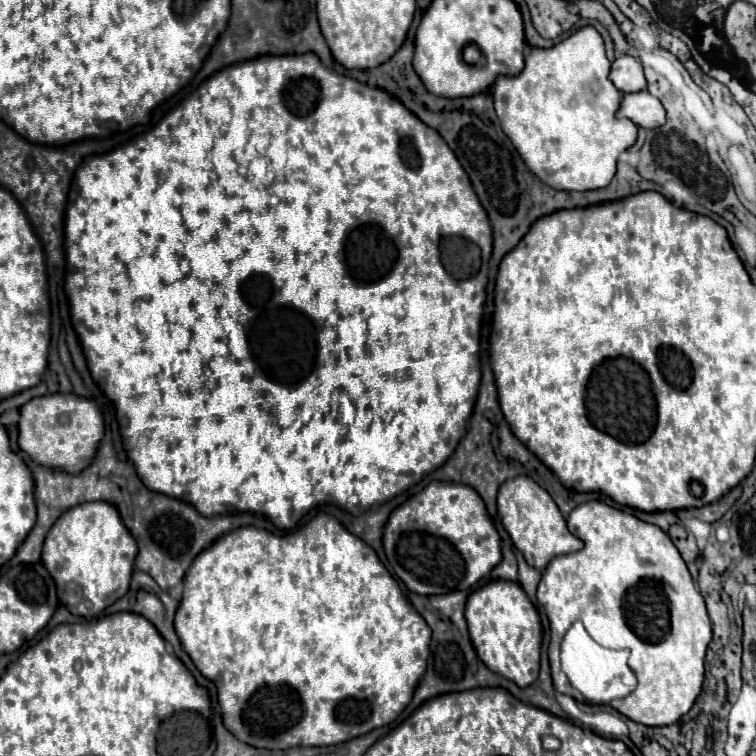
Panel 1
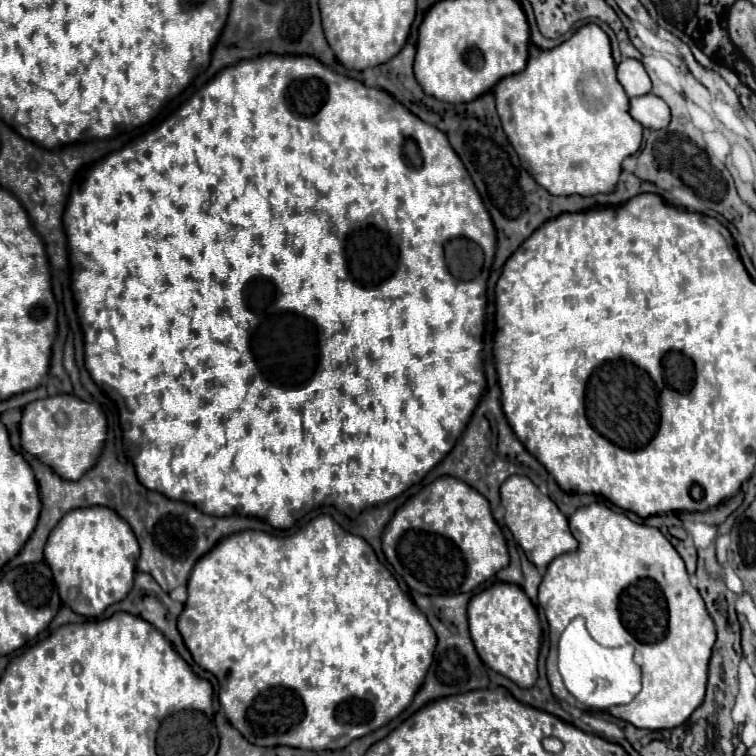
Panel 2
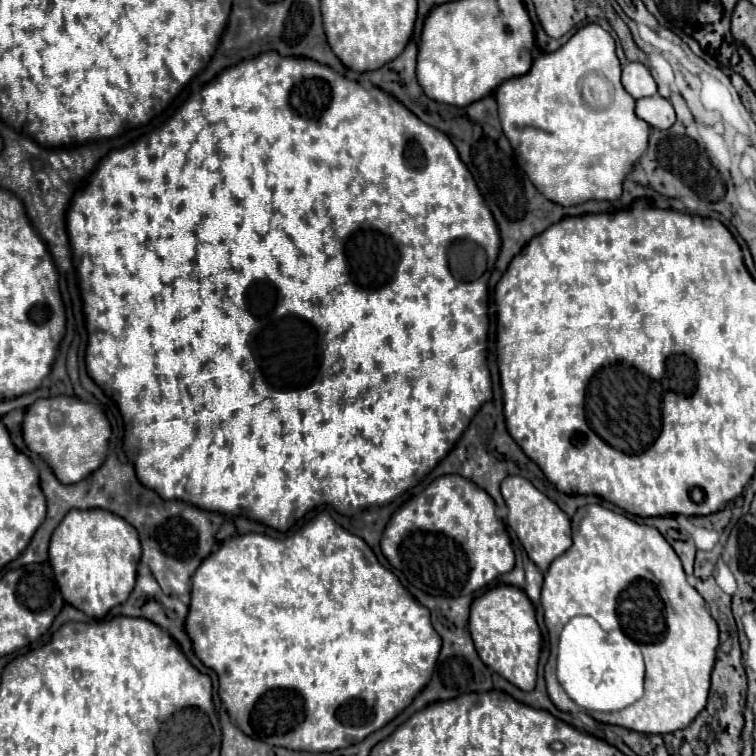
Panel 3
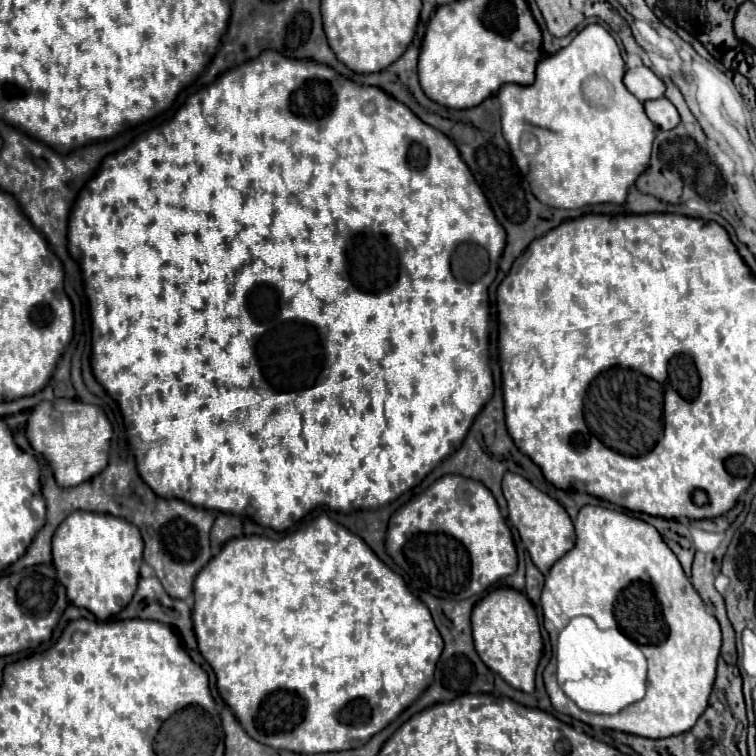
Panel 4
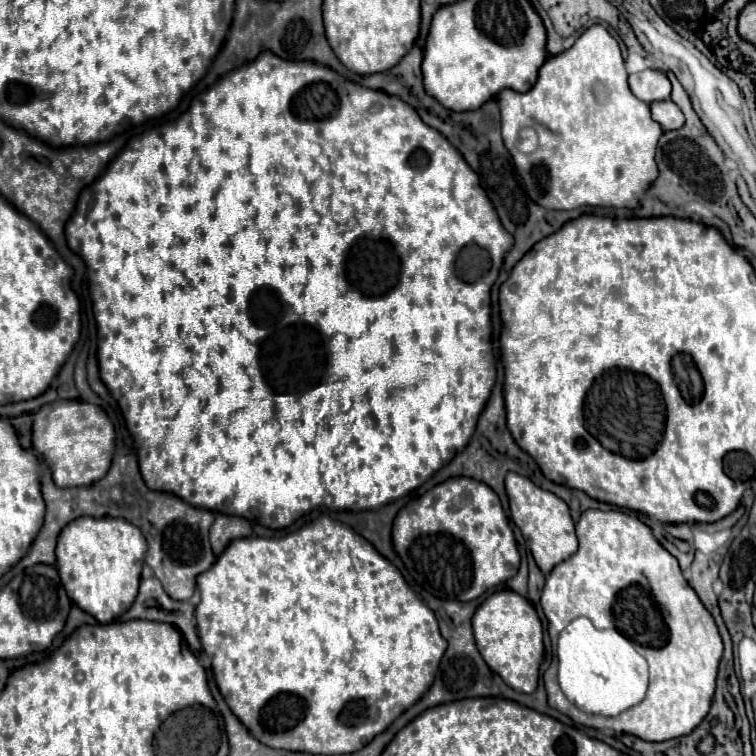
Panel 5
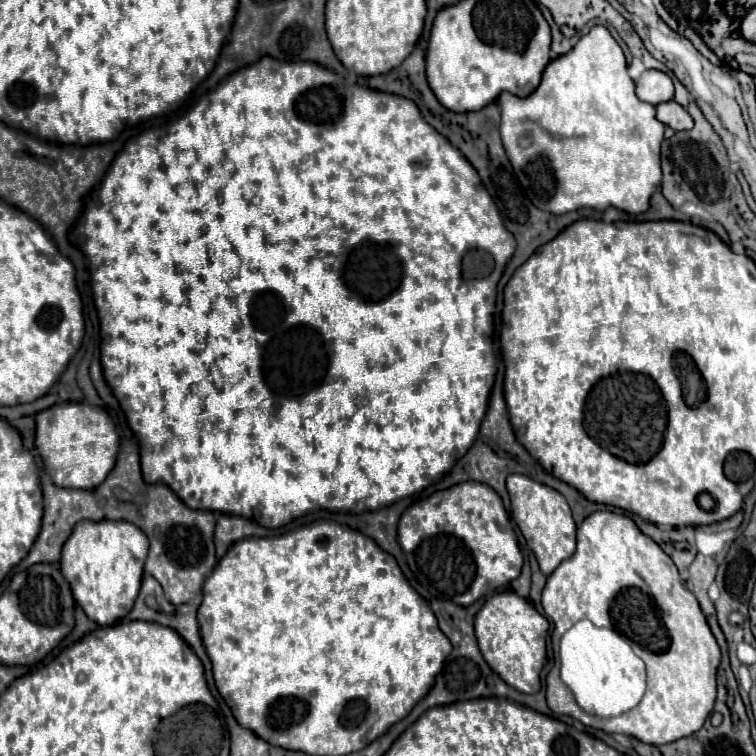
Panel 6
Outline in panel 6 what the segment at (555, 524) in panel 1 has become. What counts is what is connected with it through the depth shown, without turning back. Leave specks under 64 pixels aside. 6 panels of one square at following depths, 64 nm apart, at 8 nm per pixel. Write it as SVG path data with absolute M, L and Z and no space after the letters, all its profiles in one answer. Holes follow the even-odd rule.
M512 474L506 480L510 502L512 502L512 518L522 530L522 536L526 538L528 546L536 554L536 560L540 564L540 570L544 576L550 576L556 566L570 558L576 550L576 524L570 512L570 506L566 498L556 492L554 488L534 482L528 476L522 474Z

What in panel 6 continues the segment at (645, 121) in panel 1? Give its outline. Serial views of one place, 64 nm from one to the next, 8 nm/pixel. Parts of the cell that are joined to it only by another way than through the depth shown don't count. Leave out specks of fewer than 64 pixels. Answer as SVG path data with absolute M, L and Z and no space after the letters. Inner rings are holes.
M674 100L670 102L664 102L664 104L658 104L656 106L656 118L660 122L664 122L666 126L674 128L676 132L678 130L690 130L694 126L694 120L692 116L686 112L686 108L682 108L680 104L676 104Z

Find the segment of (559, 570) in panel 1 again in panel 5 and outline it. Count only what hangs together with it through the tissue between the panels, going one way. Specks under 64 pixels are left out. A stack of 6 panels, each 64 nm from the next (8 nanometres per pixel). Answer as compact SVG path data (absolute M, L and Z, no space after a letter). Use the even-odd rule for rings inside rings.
M586 510L576 524L576 536L578 536L578 552L566 558L564 562L560 562L548 574L546 586L542 590L540 604L548 618L548 634L552 646L556 646L560 632L580 616L590 618L596 628L616 628L620 634L630 638L636 650L646 658L650 666L650 686L640 704L632 706L628 712L622 712L616 718L588 716L586 712L580 712L564 696L564 692L560 692L560 686L556 684L554 668L550 668L544 676L550 708L570 716L574 722L580 722L584 726L608 728L614 732L632 734L646 742L664 742L690 734L694 728L700 726L700 722L706 718L710 710L716 688L716 672L722 658L722 640L710 612L702 606L696 592L684 580L678 560L658 544L658 540L652 536L652 530L646 524L642 524L636 516L618 510L608 510L608 512Z

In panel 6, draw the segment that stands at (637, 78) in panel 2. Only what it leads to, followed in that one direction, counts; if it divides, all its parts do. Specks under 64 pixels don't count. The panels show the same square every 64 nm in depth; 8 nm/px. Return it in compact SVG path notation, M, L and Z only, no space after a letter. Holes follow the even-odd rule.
M646 70L636 80L636 94L642 102L660 104L674 98L674 84L666 72L660 70Z

